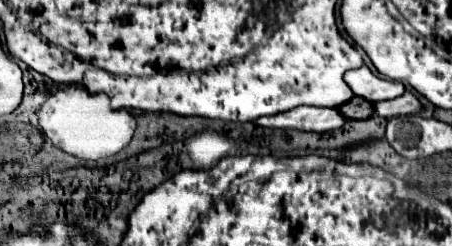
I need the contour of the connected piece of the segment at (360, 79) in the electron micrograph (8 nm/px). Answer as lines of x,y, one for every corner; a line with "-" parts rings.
359,67
345,73
345,81
351,87
351,91
367,101
385,101
395,99
405,93
405,85
399,81
389,81
383,77
375,77
369,67

